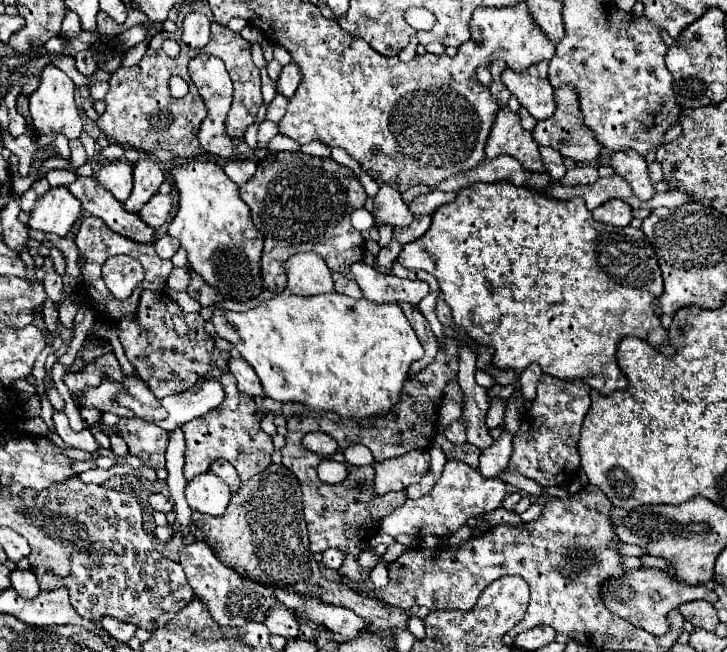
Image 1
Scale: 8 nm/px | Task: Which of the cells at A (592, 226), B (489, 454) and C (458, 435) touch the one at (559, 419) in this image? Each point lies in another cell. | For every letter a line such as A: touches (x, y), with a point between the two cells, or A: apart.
A: touches (568, 380)
B: touches (512, 449)
C: apart

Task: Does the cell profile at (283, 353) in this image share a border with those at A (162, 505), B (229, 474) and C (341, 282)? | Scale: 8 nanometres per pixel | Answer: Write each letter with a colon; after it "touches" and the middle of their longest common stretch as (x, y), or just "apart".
A: apart
B: apart
C: touches (347, 295)

